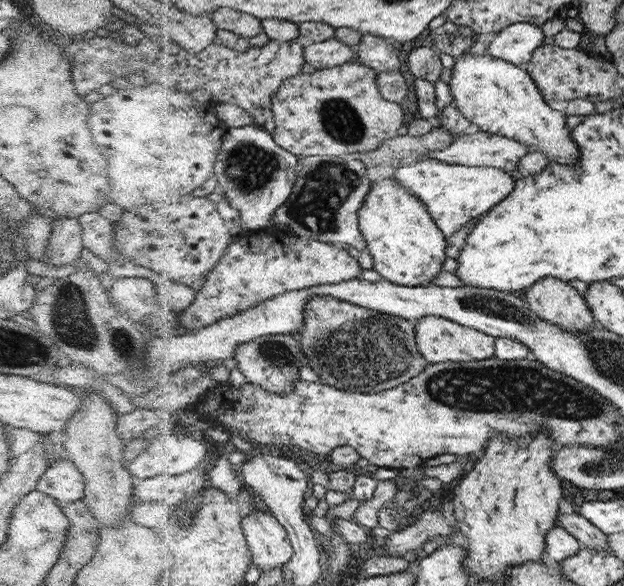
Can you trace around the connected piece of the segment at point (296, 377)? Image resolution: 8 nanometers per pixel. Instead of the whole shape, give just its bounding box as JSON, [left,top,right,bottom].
[236,334,311,394]

